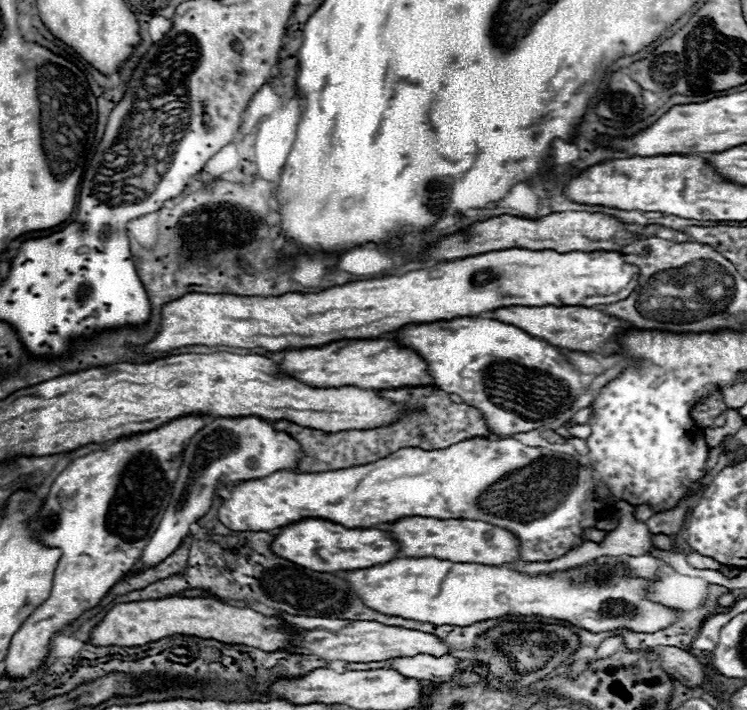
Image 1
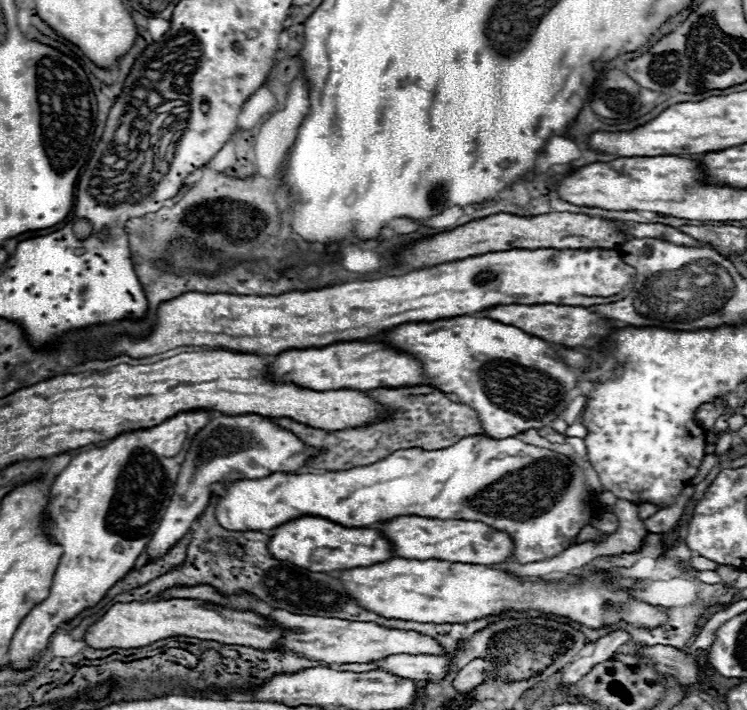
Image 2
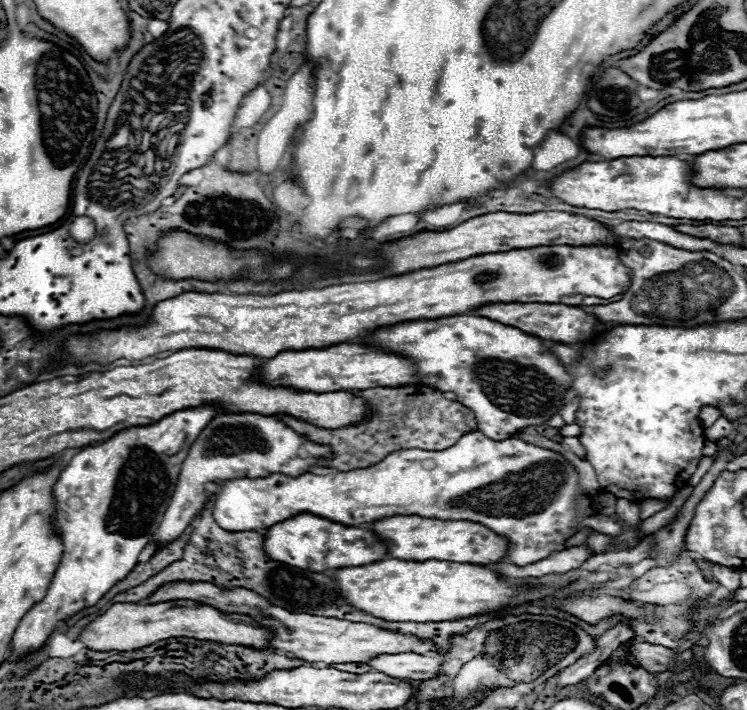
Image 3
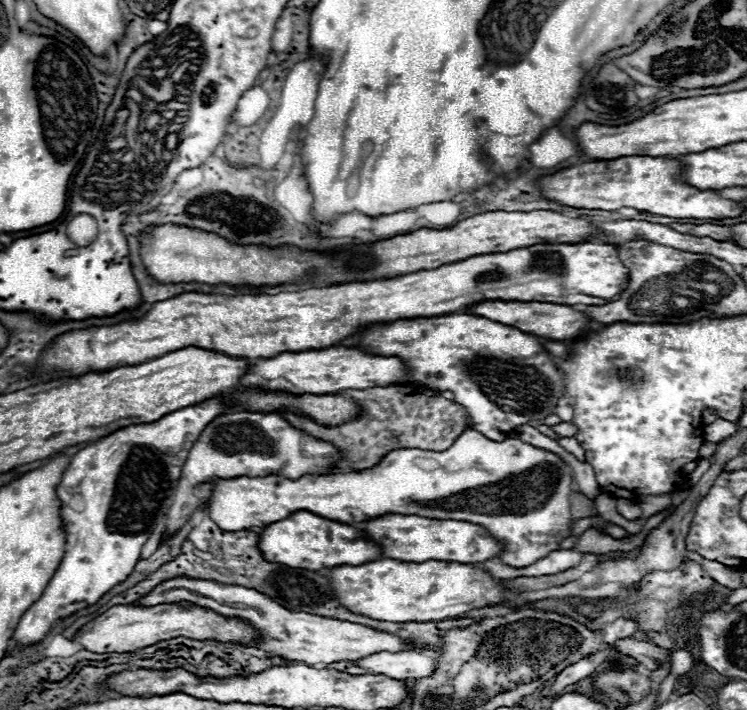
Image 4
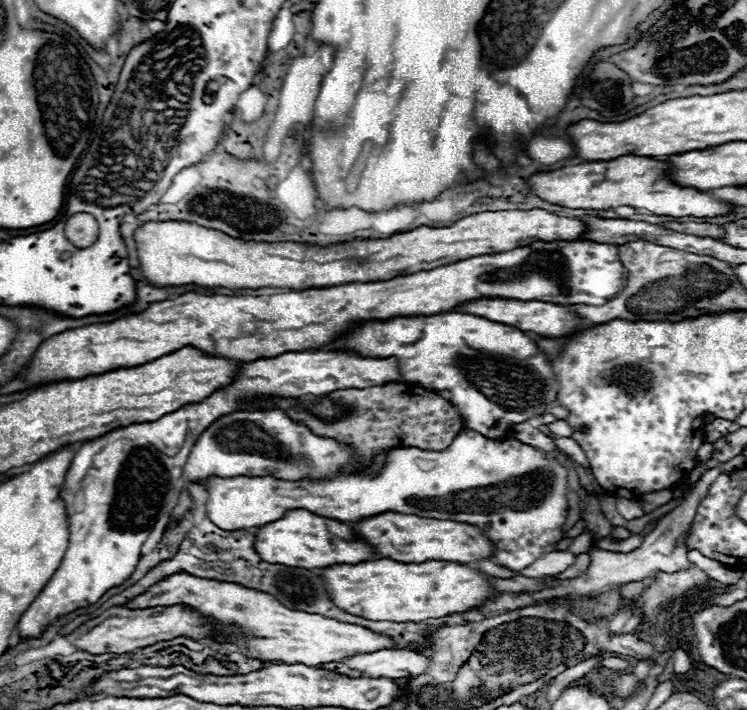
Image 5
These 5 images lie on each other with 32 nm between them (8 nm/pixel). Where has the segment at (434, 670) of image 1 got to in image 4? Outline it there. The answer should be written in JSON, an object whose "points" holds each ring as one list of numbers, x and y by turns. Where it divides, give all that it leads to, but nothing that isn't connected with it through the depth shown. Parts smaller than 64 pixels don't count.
{"points":[[402,650,402,652,378,652,366,658,352,662,358,668,364,668,366,674,384,674,388,678,406,680,406,678,422,678,432,674,436,664,434,652,416,652,416,650]]}

